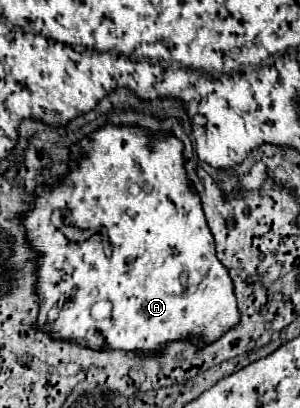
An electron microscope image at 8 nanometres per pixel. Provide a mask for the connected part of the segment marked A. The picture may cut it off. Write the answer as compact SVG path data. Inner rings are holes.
M107 124L98 130L94 130L92 134L88 134L86 138L82 138L78 144L70 146L70 154L74 160L74 168L68 170L66 174L58 176L58 184L40 184L34 190L34 198L30 202L30 210L22 212L22 224L26 228L26 242L28 246L36 252L36 292L40 298L40 312L38 312L38 320L34 324L34 328L46 332L52 340L64 340L64 342L80 342L80 338L84 338L84 334L88 330L98 330L104 338L104 346L112 348L112 350L122 350L122 352L142 352L142 354L162 354L162 350L172 344L172 342L190 342L196 348L204 348L212 342L216 342L218 338L222 338L228 330L232 330L236 324L240 324L240 310L238 310L238 302L236 302L236 294L234 294L234 280L230 278L230 270L218 260L216 256L216 242L214 236L210 232L210 226L206 222L204 210L202 210L202 202L200 202L200 194L194 188L194 182L188 178L186 168L184 168L184 144L174 136L168 134L164 140L154 140L154 132L142 128L142 126L115 126ZM58 208L64 216L64 222L80 232L84 230L92 230L92 238L72 244L68 240L64 240L60 236L58 240L58 230L54 230L50 226L50 214L52 210ZM182 270L188 270L188 286L184 288L178 280ZM98 300L110 300L112 302L112 314L106 320L94 320L90 316L90 308L98 302Z

